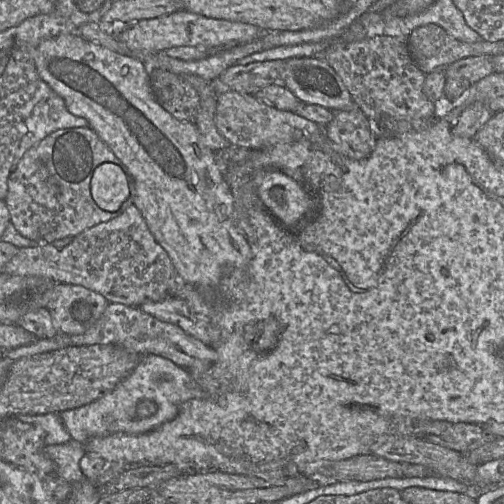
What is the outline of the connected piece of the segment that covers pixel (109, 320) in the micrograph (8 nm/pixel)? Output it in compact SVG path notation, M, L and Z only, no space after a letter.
M109 303L99 320L80 335L67 336L71 345L107 345L112 344L133 351L141 356L155 354L169 359L177 366L189 371L195 363L212 364L216 352L200 340L184 332L175 324L163 322L138 307L120 303Z

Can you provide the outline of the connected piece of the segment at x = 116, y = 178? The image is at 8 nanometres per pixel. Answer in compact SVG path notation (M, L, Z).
M107 162L94 170L91 194L102 210L117 212L128 199L129 193L129 178L121 166Z

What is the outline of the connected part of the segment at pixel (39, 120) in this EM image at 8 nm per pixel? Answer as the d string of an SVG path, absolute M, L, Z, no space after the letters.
M40 79L35 93L35 106L26 133L20 141L11 164L13 171L24 153L56 130L89 127L84 117L69 112L65 102L46 82Z

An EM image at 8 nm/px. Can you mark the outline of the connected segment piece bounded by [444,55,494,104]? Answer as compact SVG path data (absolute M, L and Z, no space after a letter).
M469 56L444 68L446 76L444 102L452 103L469 86L492 74L494 72L492 57Z

